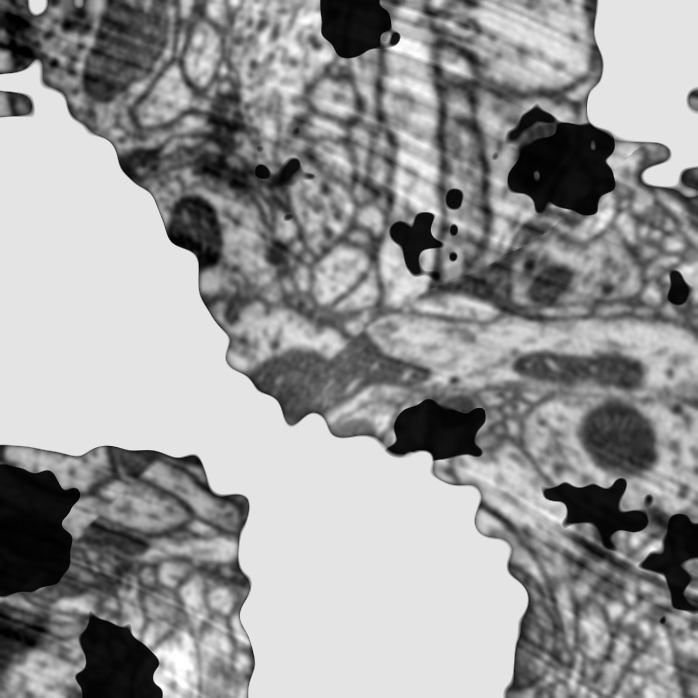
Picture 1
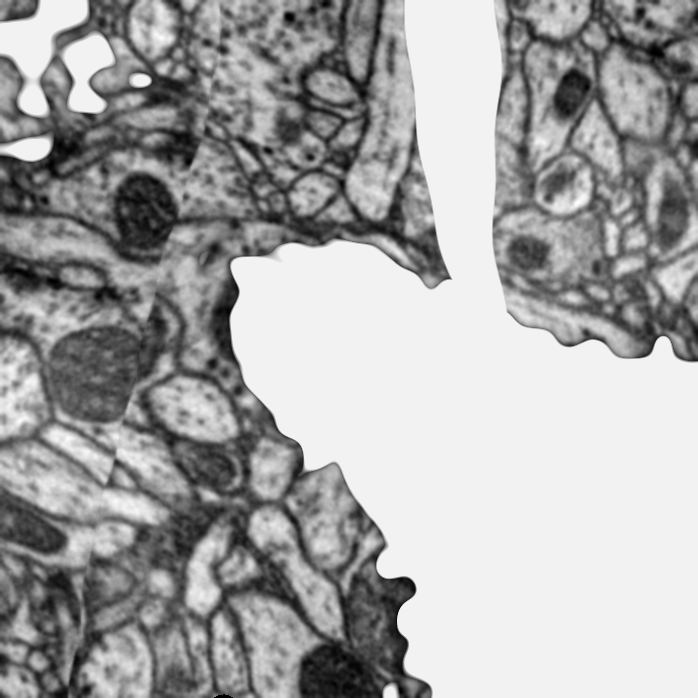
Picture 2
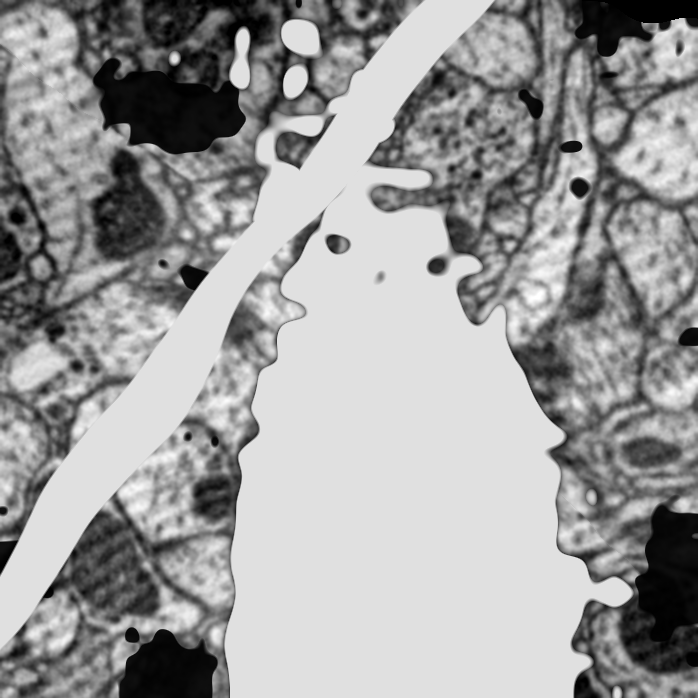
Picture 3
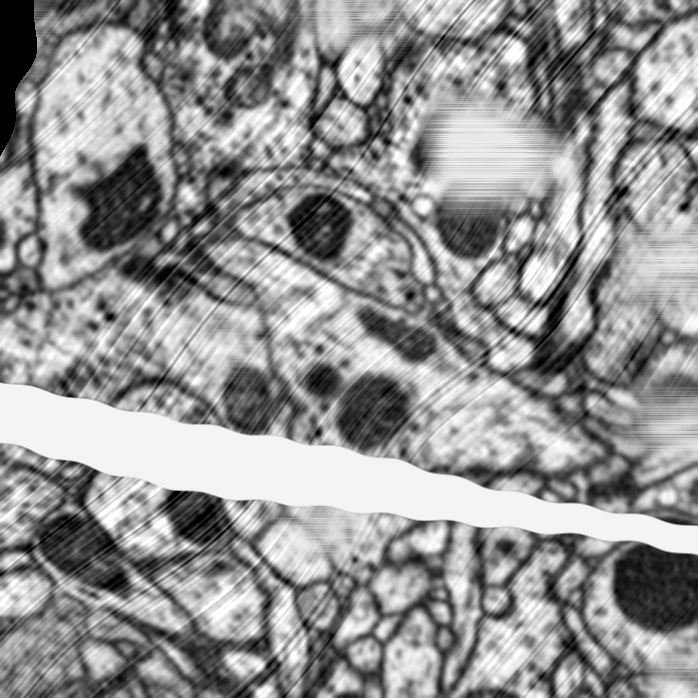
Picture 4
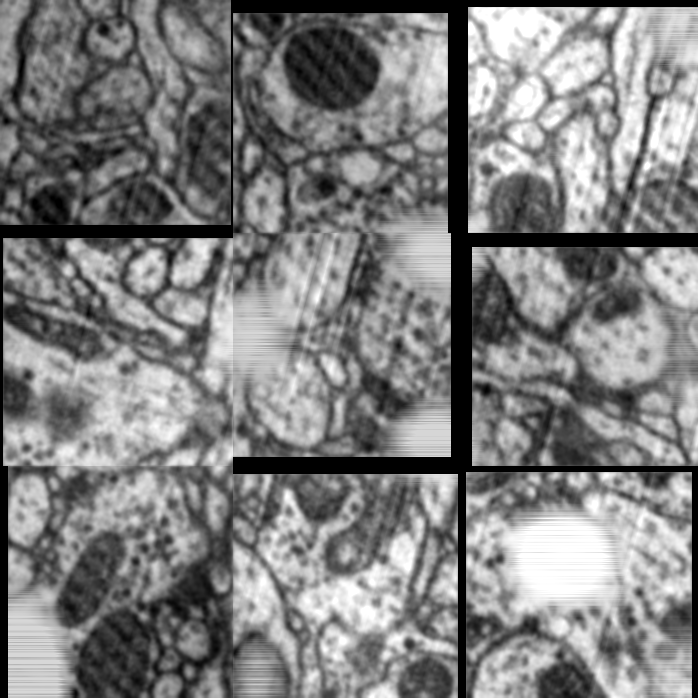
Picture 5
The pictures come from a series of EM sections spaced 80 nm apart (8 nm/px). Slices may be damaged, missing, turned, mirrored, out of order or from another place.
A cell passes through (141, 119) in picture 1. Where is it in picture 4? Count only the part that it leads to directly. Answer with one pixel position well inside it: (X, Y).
(345, 123)

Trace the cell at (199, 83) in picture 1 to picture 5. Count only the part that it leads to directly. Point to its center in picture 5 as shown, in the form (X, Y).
(28, 511)

